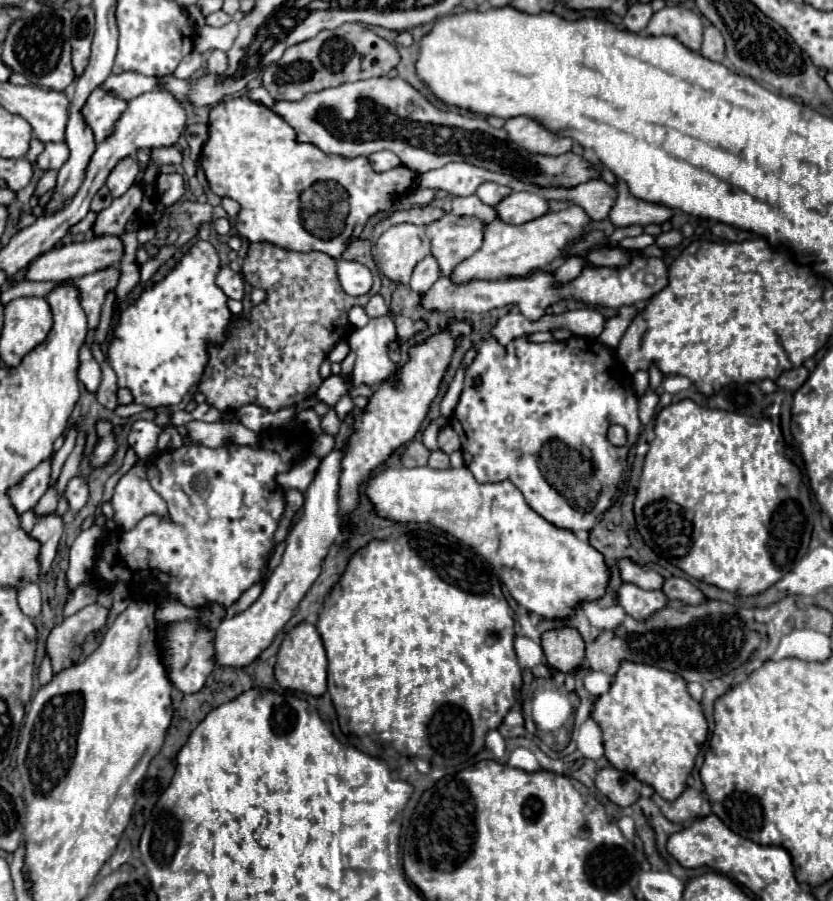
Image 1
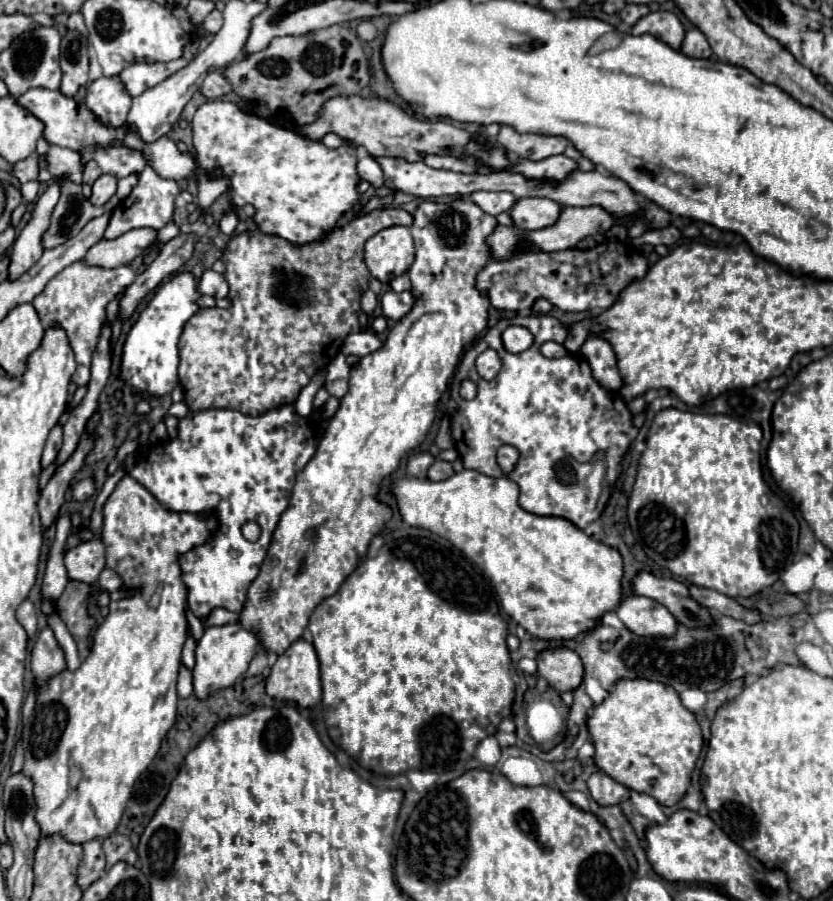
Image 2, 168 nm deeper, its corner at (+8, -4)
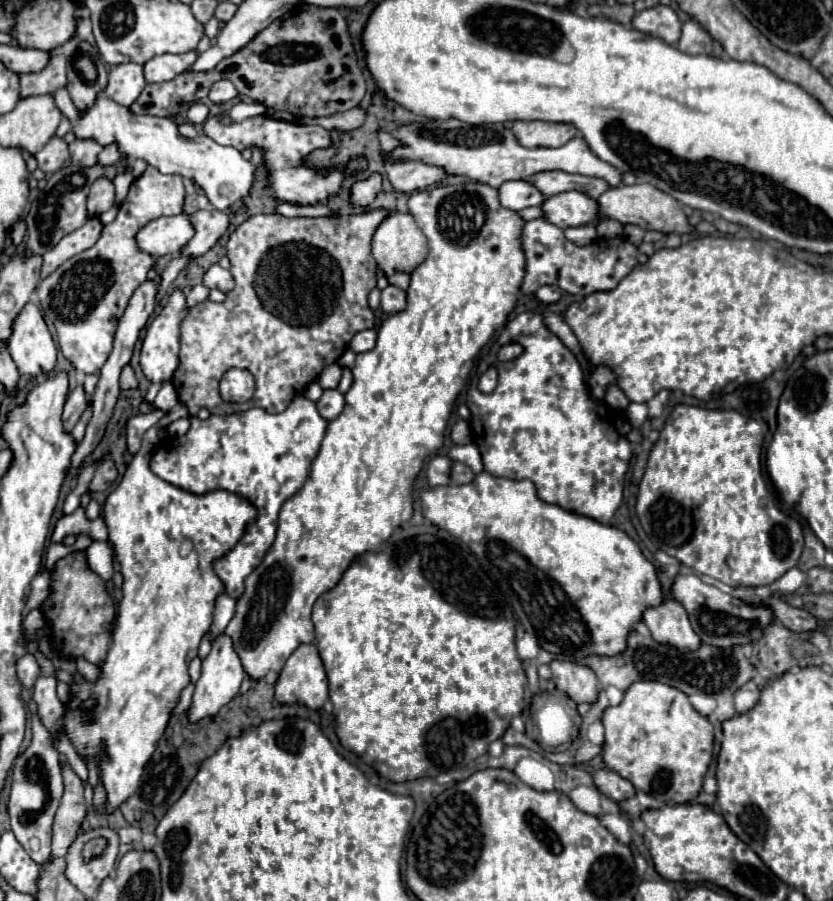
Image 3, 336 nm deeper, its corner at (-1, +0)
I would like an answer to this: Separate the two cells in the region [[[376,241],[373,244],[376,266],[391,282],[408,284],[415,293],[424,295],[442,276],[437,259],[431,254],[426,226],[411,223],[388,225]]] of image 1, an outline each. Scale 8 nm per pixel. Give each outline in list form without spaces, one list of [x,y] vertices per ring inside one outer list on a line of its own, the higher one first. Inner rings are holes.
[[[388,225],[373,244],[376,266],[391,282],[408,284],[415,266],[431,254],[426,226]]]
[[[429,254],[415,266],[408,285],[415,293],[424,295],[441,276],[441,268],[438,266],[436,257]]]

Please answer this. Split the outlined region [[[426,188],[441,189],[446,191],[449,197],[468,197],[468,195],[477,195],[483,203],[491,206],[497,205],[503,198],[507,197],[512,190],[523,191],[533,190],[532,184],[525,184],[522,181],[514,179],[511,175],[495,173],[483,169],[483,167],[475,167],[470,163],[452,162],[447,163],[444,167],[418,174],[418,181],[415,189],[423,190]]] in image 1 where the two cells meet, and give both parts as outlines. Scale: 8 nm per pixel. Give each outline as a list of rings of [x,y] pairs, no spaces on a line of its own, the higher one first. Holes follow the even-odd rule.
[[[464,162],[447,163],[439,169],[418,174],[415,189],[441,189],[446,191],[449,197],[468,197],[475,193],[481,183],[489,181],[509,186],[514,191],[533,190],[532,184],[522,183],[511,175],[495,173]]]
[[[489,181],[486,183],[481,183],[481,186],[477,187],[474,195],[477,195],[483,203],[495,206],[511,192],[512,189],[510,189],[509,186],[500,185],[499,183]]]

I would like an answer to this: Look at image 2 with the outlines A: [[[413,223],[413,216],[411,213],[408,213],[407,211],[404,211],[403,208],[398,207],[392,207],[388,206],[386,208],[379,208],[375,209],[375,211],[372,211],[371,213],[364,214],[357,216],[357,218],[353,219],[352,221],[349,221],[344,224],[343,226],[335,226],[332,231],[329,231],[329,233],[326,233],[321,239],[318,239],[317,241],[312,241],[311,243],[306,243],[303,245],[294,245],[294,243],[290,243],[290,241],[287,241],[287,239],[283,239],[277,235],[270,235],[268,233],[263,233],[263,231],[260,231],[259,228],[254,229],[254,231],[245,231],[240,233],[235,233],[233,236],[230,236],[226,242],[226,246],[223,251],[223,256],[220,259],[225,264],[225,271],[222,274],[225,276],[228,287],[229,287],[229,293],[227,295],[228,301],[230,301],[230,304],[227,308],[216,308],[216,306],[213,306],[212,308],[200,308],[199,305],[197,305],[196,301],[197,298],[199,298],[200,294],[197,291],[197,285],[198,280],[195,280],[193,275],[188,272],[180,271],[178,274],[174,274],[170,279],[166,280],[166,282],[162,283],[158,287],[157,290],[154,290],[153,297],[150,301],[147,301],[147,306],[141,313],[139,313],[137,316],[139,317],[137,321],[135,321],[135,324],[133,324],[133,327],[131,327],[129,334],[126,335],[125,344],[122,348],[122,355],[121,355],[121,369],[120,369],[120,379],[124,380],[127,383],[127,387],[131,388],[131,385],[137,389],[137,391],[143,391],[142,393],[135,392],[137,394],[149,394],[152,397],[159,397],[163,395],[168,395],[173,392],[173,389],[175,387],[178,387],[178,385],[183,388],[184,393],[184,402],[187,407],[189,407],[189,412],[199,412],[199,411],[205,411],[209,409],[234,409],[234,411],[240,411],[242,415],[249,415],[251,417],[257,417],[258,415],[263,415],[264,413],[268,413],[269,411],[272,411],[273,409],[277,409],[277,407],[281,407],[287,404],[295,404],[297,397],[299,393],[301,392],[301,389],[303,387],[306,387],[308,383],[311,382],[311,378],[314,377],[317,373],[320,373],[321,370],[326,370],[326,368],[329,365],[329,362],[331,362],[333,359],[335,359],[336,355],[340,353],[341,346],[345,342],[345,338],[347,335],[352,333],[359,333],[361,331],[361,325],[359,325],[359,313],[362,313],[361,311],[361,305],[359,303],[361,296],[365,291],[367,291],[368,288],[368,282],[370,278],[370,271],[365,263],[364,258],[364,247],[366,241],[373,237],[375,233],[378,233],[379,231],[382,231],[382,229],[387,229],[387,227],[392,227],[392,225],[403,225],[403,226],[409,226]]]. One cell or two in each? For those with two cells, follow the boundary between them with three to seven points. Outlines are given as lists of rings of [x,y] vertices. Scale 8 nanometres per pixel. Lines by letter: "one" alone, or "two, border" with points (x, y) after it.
A: two, border (200, 308), (185, 323), (177, 341), (179, 359), (177, 378), (179, 384)

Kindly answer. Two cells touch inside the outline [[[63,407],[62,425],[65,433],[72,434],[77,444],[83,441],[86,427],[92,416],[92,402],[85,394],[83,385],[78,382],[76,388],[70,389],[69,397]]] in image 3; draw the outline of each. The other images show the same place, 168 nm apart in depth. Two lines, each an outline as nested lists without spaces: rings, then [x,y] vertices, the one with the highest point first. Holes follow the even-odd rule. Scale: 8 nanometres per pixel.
[[[78,382],[76,388],[70,389],[69,397],[63,407],[62,425],[65,433],[71,434],[76,423],[84,413],[90,397],[85,394],[83,385]]]
[[[89,399],[88,405],[86,406],[86,409],[84,413],[82,414],[82,417],[78,420],[78,423],[76,423],[74,429],[71,431],[73,439],[75,439],[75,442],[77,444],[80,444],[81,441],[83,441],[84,435],[86,435],[86,427],[88,424],[88,421],[90,421],[90,417],[92,416],[92,402]]]

